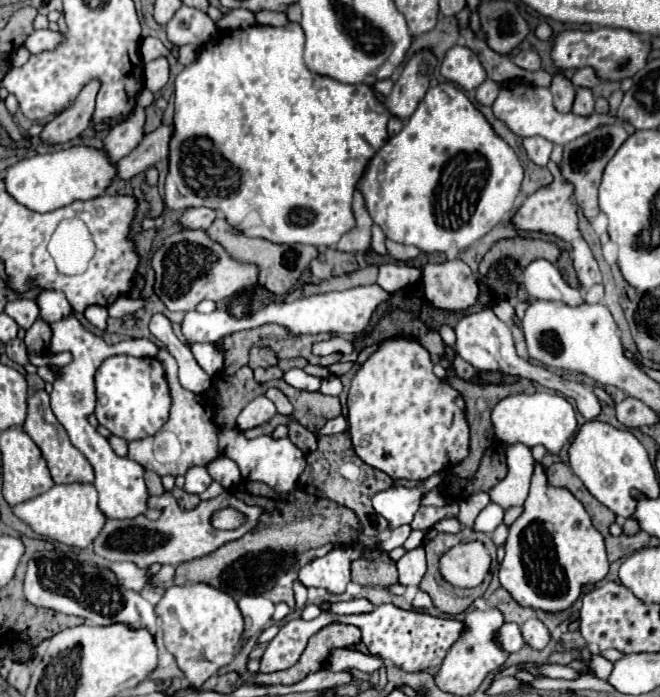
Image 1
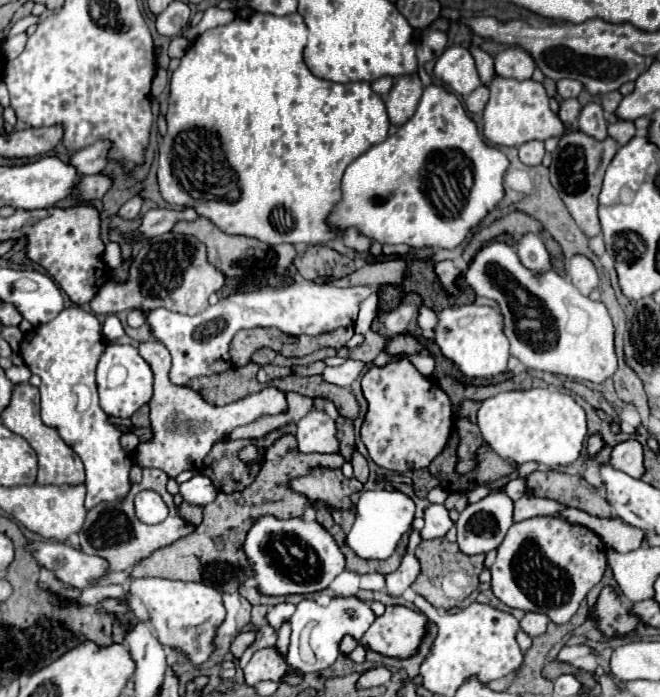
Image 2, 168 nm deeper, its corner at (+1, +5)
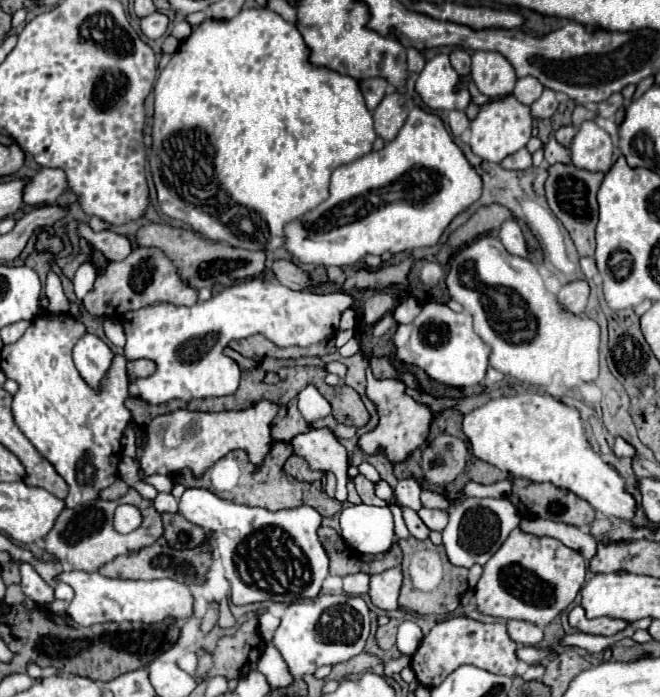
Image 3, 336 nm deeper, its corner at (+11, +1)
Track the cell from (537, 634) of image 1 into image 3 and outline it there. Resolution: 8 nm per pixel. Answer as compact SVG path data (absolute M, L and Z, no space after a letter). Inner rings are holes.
M509 620L507 622L507 632L513 642L525 644L525 646L535 646L543 638L543 630L531 622L521 622L521 620Z

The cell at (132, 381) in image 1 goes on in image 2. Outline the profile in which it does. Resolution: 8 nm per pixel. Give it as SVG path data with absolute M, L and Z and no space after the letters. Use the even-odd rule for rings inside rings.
M107 344L105 354L97 364L97 388L101 398L101 408L111 418L131 418L141 406L149 404L153 398L153 370L141 358L137 348Z

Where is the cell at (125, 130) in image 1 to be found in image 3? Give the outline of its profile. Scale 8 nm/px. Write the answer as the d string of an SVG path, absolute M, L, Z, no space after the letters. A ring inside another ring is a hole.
M41 168L23 188L23 202L43 206L55 202L65 192L65 174L53 168Z

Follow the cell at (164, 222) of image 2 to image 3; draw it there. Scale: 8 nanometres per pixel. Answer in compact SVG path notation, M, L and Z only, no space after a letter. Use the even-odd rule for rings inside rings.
M79 222L77 230L79 236L85 238L91 246L95 246L99 252L103 252L107 260L123 260L131 254L131 242L121 234L115 234L111 230L93 232L85 222Z

